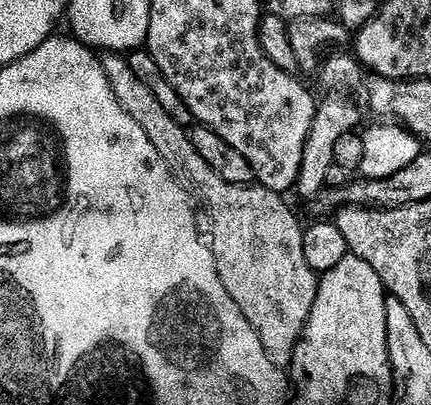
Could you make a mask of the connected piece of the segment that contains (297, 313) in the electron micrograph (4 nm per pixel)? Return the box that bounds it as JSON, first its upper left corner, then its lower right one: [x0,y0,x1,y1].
[101,53,320,371]

